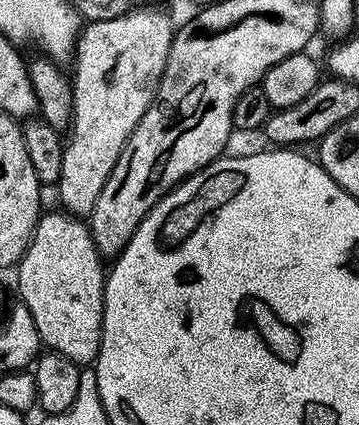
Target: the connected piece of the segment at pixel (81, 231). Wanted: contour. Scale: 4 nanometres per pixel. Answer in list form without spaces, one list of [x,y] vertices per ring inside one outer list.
[[[56,209],[42,214],[37,220],[31,241],[23,253],[20,263],[16,264],[17,291],[20,302],[31,313],[31,321],[35,321],[35,329],[39,333],[42,344],[48,350],[59,353],[78,365],[89,365],[94,362],[101,344],[101,326],[103,325],[103,301],[105,300],[106,268],[101,268],[103,256],[97,251],[93,235],[89,232],[89,224],[84,218]]]

